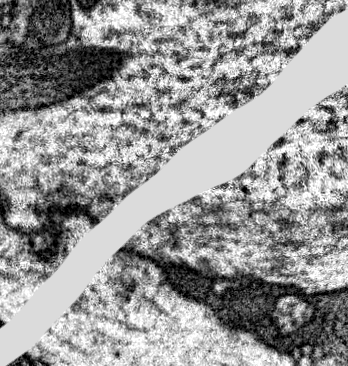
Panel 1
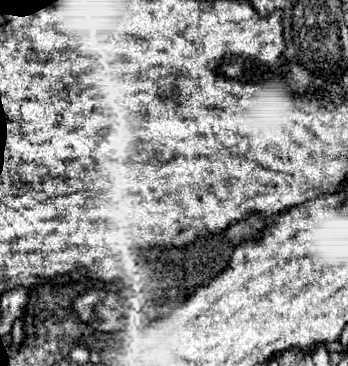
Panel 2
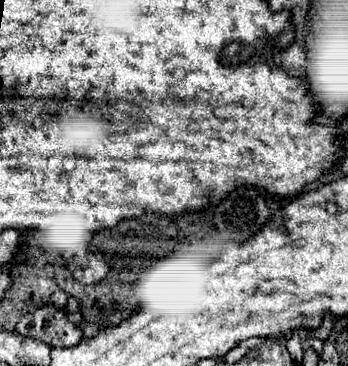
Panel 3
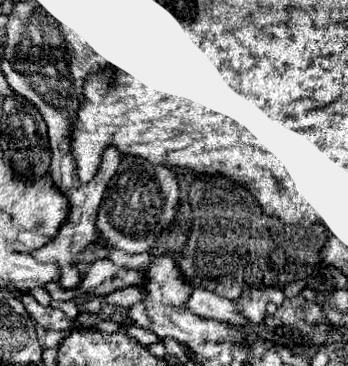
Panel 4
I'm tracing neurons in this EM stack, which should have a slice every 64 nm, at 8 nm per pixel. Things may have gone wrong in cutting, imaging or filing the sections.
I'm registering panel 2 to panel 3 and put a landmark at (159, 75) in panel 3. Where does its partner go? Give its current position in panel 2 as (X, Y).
(151, 96)

